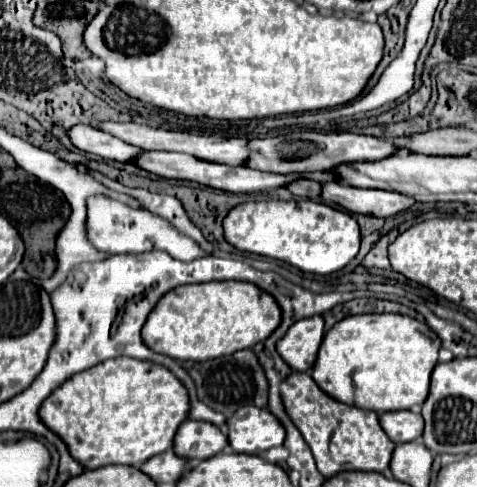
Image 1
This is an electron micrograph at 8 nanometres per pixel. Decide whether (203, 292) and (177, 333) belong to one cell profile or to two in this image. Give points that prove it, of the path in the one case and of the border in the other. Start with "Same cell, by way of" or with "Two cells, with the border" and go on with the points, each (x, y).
Same cell, by way of (195, 315)

